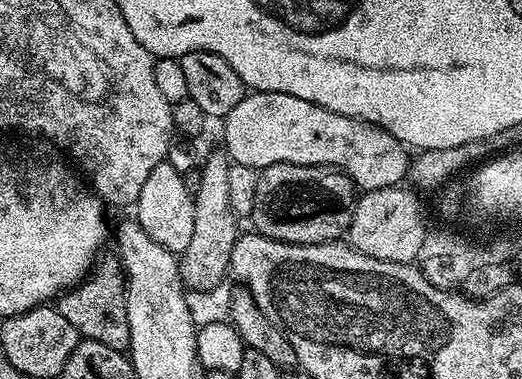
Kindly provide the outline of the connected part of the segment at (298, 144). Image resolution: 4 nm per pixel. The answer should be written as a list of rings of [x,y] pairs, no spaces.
[[[262,90],[245,93],[240,102],[232,105],[232,111],[223,119],[222,126],[225,146],[223,149],[229,159],[238,164],[253,166],[258,172],[279,162],[303,166],[331,166],[343,170],[361,191],[366,191],[403,183],[410,161],[410,154],[404,143],[390,136],[390,132],[386,132],[382,127],[350,116],[342,116],[338,112],[330,112],[318,104],[298,100],[298,96],[282,92]]]

